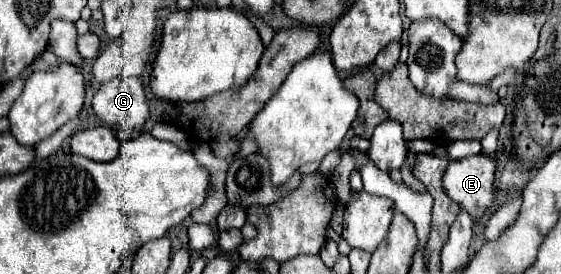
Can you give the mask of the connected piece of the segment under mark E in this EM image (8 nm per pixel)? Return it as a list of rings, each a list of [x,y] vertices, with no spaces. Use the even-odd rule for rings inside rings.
[[[480,153],[460,163],[450,163],[442,187],[450,199],[480,219],[494,199],[494,173],[496,159]]]

